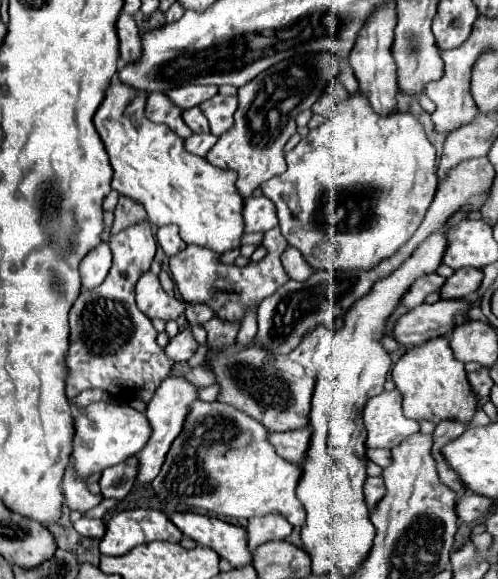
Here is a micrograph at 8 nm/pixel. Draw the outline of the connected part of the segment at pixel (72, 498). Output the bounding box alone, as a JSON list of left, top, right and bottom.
[61,468,103,512]

